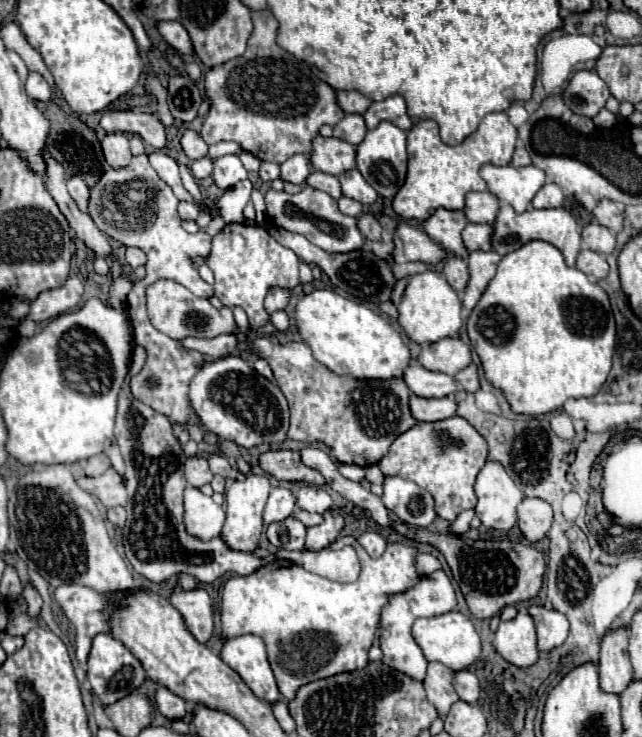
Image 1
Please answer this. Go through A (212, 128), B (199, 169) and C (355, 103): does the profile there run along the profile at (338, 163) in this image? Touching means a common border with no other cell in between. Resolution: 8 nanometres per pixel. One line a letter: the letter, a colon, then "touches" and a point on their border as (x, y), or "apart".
A: touches (310, 144)
B: apart
C: apart

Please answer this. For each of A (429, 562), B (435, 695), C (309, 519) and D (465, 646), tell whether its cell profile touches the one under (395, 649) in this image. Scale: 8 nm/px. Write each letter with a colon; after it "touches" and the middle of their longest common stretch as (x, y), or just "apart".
A: touches (431, 573)
B: touches (426, 671)
C: apart
D: touches (413, 636)

